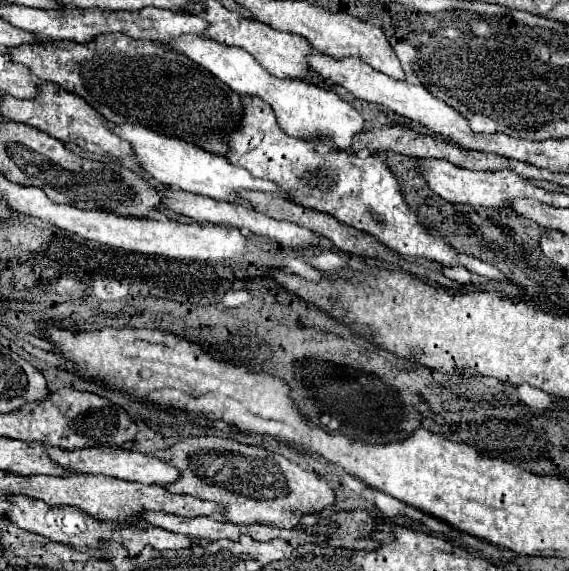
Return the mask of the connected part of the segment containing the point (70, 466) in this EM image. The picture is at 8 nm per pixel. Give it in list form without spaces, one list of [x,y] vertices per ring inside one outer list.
[[[97,446],[97,448],[79,448],[79,450],[59,450],[59,448],[45,448],[47,454],[55,464],[59,464],[65,470],[71,472],[83,472],[83,474],[103,474],[119,480],[131,480],[131,482],[141,482],[141,484],[159,484],[165,486],[167,482],[177,480],[179,470],[161,462],[155,456],[145,456],[139,452],[131,452],[125,448],[111,448],[111,446]]]

